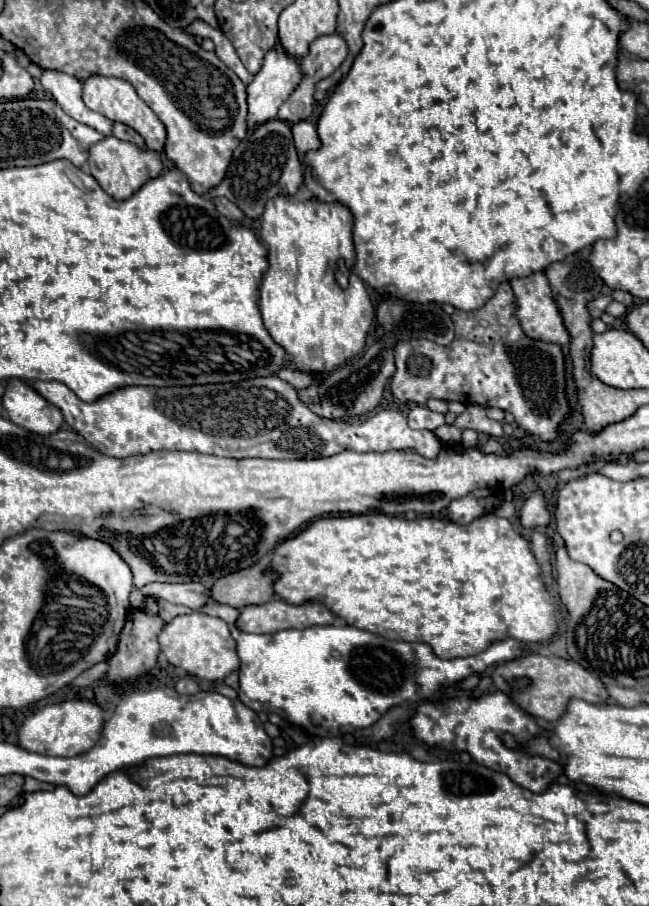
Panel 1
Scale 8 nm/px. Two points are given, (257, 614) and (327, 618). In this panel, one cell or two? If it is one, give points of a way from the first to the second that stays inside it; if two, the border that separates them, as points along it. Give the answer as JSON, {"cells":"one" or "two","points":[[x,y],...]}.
{"cells":"one","points":[[283,624],[308,610],[321,619]]}

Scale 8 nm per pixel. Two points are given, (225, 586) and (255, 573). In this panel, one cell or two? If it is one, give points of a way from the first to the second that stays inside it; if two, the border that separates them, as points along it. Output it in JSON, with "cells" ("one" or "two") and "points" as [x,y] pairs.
{"cells":"one","points":[[240,587]]}

